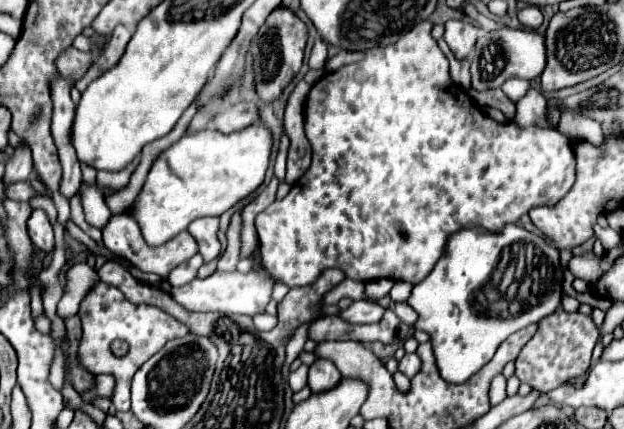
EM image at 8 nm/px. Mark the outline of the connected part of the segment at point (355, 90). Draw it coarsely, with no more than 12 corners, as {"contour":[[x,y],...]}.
{"contour":[[430,20],[306,100],[308,172],[256,218],[288,288],[418,284],[452,232],[576,182],[486,116]]}

